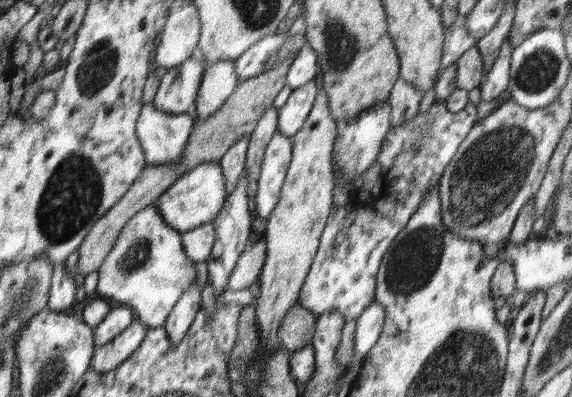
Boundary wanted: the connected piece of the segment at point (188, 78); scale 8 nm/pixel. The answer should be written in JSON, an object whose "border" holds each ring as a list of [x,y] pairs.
{"border":[[[196,48],[185,62],[160,72],[161,80],[153,101],[154,108],[164,114],[191,112],[204,66],[204,56]]]}

